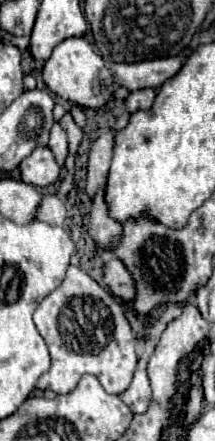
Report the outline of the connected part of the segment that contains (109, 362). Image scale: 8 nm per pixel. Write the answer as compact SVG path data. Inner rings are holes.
M69 266L63 284L39 302L33 320L51 352L51 368L39 378L37 388L69 394L83 374L93 374L109 394L127 390L137 366L135 334L121 304L79 266Z

